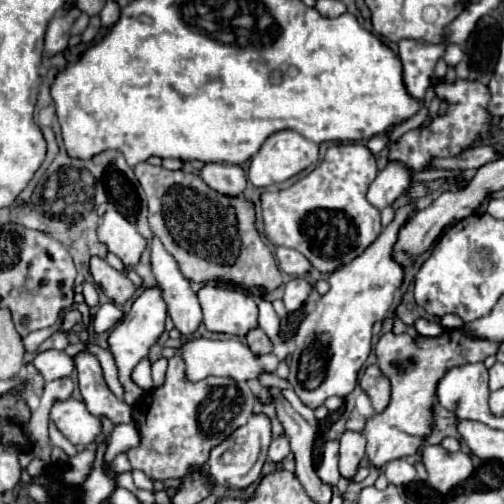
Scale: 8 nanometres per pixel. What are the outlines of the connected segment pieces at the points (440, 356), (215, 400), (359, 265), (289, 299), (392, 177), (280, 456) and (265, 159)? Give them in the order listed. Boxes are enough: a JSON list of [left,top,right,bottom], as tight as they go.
[[364,330,498,468],[126,356,254,480],[288,204,416,408],[284,278,310,312],[368,162,416,210],[268,436,290,464],[248,130,318,186]]

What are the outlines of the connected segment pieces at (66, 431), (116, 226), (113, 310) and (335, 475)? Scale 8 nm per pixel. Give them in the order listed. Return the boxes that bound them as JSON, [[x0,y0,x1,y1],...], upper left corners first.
[[50,398,100,444],[96,208,146,268],[94,302,124,332],[318,442,340,486]]

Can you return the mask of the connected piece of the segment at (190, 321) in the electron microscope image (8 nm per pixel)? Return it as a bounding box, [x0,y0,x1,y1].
[150,236,202,336]

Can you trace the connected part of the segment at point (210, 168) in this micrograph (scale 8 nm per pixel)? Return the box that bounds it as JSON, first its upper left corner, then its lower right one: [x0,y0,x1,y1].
[200,162,246,196]

